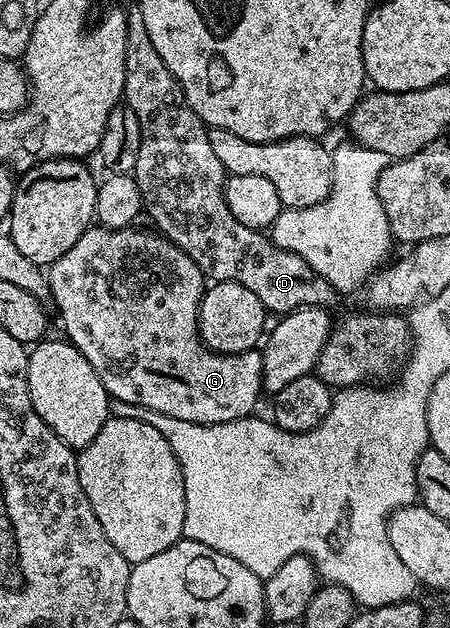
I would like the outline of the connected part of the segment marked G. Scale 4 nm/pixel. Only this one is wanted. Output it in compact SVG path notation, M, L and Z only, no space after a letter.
M92 224L81 236L81 240L77 240L77 244L73 244L73 248L69 248L69 252L61 256L61 260L57 260L49 267L50 301L55 302L56 308L59 309L59 318L63 321L64 332L67 333L64 334L66 341L76 346L81 356L85 356L85 360L93 364L101 384L105 384L108 395L114 401L137 404L141 408L149 408L153 412L161 412L177 420L189 420L206 426L252 417L256 413L255 405L259 402L259 394L264 393L262 353L247 350L243 354L217 354L209 349L199 338L199 305L205 289L205 279L201 268L197 268L197 264L193 264L193 260L189 260L189 256L185 256L181 248L177 248L162 234L152 232L150 229L149 231L135 229L109 230L106 226Z

